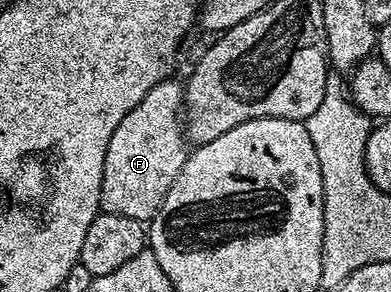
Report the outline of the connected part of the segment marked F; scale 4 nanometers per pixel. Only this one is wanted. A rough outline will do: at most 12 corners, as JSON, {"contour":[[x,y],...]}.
{"contour":[[163,80],[113,130],[99,207],[156,216],[189,155]]}

